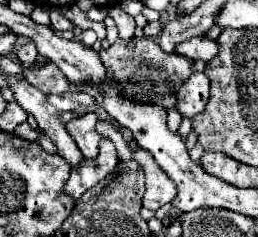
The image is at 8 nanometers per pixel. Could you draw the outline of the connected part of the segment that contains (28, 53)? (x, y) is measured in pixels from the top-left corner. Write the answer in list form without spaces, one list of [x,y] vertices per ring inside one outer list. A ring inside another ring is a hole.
[[[25,43],[19,51],[17,51],[17,59],[23,63],[23,65],[33,65],[35,63],[35,57],[37,57],[37,49],[33,43]]]

